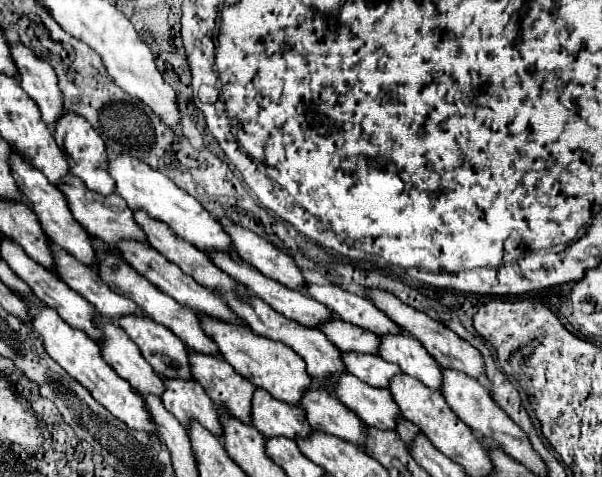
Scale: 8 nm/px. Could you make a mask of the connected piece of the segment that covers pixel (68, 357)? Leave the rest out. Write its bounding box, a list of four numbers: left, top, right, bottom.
[29,304,153,430]

